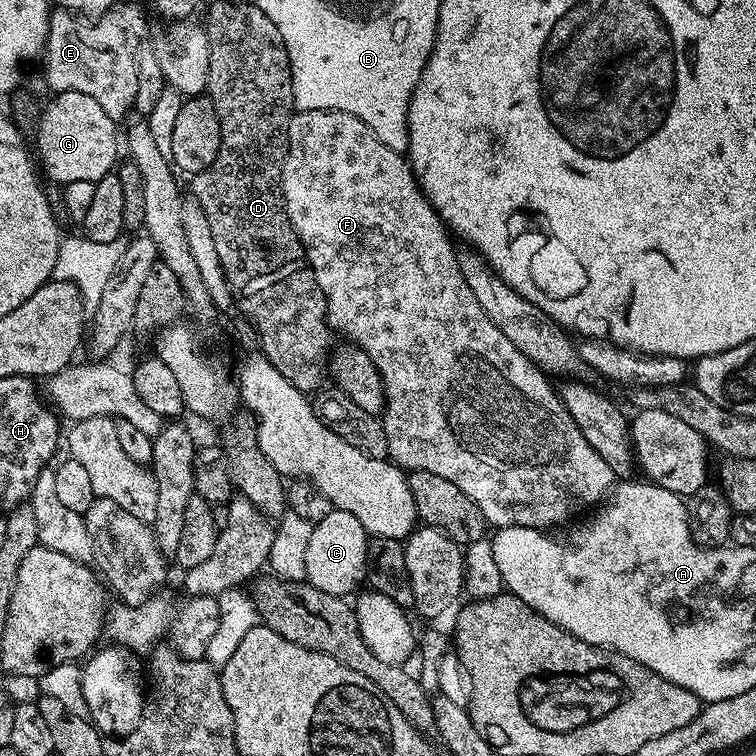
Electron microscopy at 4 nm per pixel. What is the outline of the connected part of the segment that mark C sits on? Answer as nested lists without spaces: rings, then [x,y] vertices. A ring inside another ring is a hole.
[[[333,510],[326,514],[326,518],[315,521],[310,534],[310,546],[306,546],[307,583],[313,584],[319,592],[351,597],[361,587],[359,584],[365,583],[368,575],[369,539],[367,530],[362,522],[358,522],[358,518],[354,518],[354,514]]]

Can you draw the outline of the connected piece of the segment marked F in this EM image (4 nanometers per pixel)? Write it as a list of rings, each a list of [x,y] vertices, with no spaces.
[[[334,110],[297,111],[288,131],[288,153],[280,175],[280,189],[284,195],[284,209],[304,243],[318,286],[328,297],[329,325],[339,335],[341,332],[342,335],[348,336],[344,338],[363,352],[370,354],[374,366],[378,366],[378,374],[384,383],[382,419],[386,430],[388,456],[392,463],[400,465],[408,472],[426,470],[430,474],[439,474],[449,482],[454,482],[454,486],[458,486],[458,490],[462,490],[462,494],[466,494],[466,498],[470,498],[474,506],[482,510],[485,520],[493,529],[526,526],[552,530],[576,518],[571,516],[578,515],[583,508],[596,503],[599,505],[611,493],[614,474],[610,466],[606,466],[602,454],[598,454],[598,450],[594,450],[594,446],[586,442],[582,430],[578,430],[574,418],[570,418],[570,410],[566,410],[566,406],[561,402],[559,391],[554,384],[552,388],[552,380],[494,326],[473,291],[467,286],[457,264],[457,249],[452,249],[452,244],[448,241],[449,233],[442,227],[440,217],[421,192],[416,177],[412,174],[412,165],[401,153],[390,150],[390,146],[381,142],[378,134],[374,134],[374,130],[366,126],[366,122],[354,118],[354,114]]]

